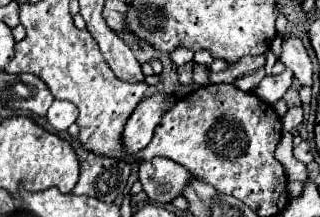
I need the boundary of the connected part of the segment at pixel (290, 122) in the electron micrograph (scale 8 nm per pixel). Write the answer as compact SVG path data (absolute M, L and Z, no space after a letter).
M291 106L289 112L281 118L281 122L283 122L283 130L285 130L285 132L293 130L295 126L301 124L301 120L303 120L303 108L301 108L301 106Z

